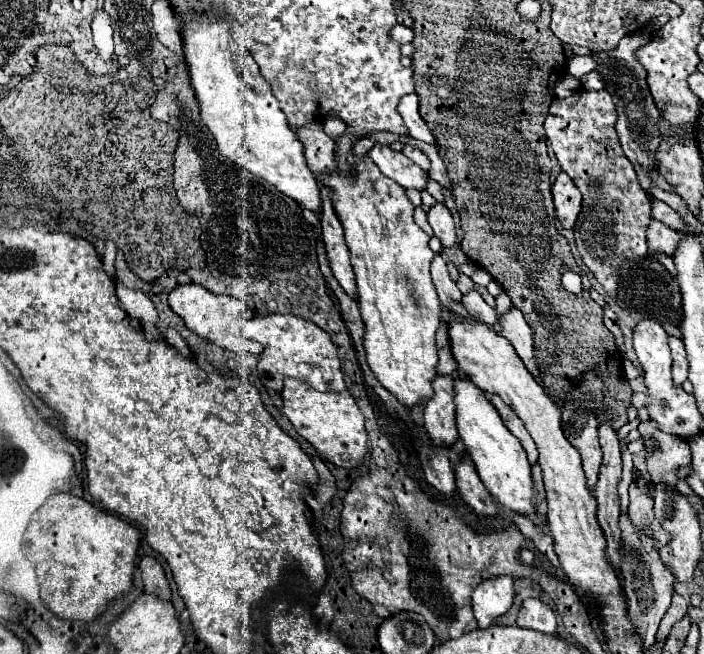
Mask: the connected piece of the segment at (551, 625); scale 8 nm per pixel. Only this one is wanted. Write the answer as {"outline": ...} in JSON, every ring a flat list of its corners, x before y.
{"outline":[[527,598,519,610,517,626,537,630,543,634,555,634,555,628,557,628,555,612,547,604,543,604,541,600]]}

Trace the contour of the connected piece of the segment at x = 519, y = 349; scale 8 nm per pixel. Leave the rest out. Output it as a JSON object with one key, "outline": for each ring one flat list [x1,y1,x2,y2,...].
{"outline":[[511,306,511,310,501,316,499,334,513,344,513,348,515,348,515,352,519,354,519,358,523,360,525,368,535,376,535,380,537,380,539,384,543,384,543,380,541,380,541,376,539,376,539,370,537,370,535,354,533,354,531,328,527,326,523,314,521,314,515,306]]}

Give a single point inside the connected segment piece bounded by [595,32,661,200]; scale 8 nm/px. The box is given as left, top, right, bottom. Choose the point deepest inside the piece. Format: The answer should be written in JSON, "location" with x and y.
{"location":[626,79]}

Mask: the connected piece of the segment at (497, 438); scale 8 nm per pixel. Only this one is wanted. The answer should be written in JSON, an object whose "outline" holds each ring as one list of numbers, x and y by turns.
{"outline":[[457,374,453,388,455,388,455,396,453,396,455,398,455,426,485,488,493,494,493,498,501,506,511,508,513,512,519,512,523,516,535,518,537,512,533,508,533,502,537,498,537,490,533,488,531,466,527,462,527,454,521,448,519,440,505,428,501,416,497,414,495,406,489,402,487,394,479,390,469,380,469,376]]}

